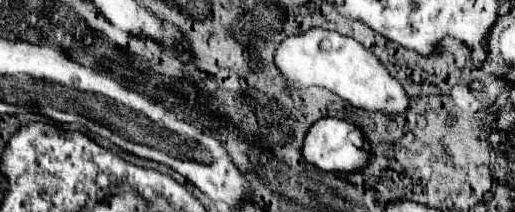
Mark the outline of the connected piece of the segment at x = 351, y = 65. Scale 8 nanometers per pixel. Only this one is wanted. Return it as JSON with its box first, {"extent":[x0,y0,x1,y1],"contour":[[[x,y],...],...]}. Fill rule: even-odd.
{"extent":[272,28,410,114],"contour":[[[310,28],[302,34],[288,36],[274,50],[272,60],[280,70],[280,74],[286,74],[286,80],[290,80],[292,84],[328,88],[338,96],[342,96],[344,100],[348,100],[350,104],[370,112],[380,110],[396,114],[406,110],[410,102],[398,80],[394,80],[386,72],[384,64],[380,64],[380,60],[370,50],[366,50],[354,38],[342,36],[338,32],[330,32],[324,28]]]}

